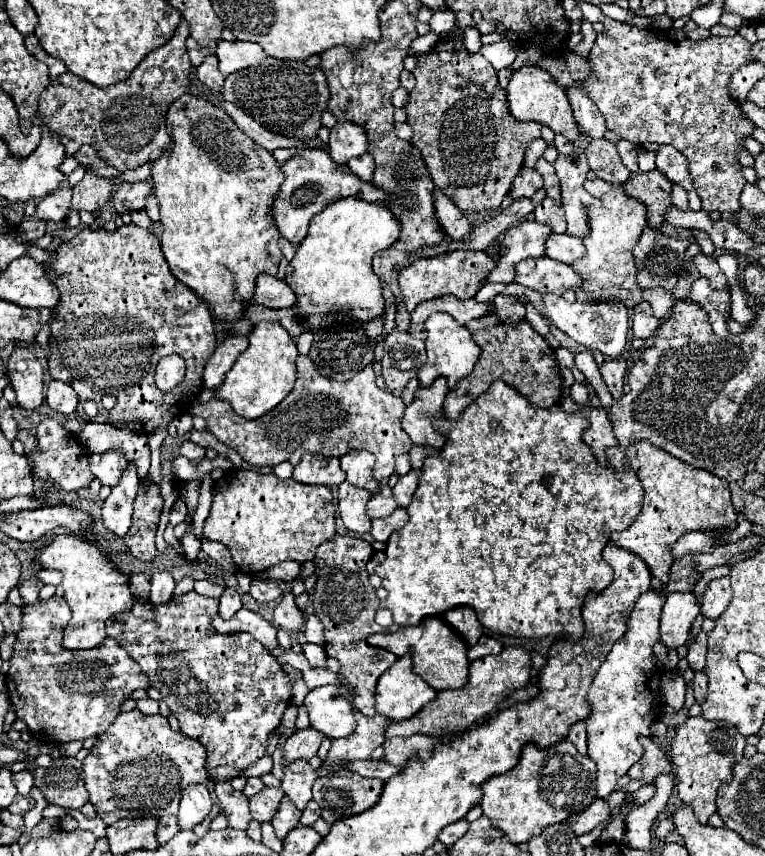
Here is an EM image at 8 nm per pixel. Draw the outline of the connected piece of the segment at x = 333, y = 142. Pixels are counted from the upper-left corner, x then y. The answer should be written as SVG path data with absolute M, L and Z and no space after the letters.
M338 123L330 129L330 157L336 163L348 163L352 157L366 153L368 149L368 135L364 127L356 123Z

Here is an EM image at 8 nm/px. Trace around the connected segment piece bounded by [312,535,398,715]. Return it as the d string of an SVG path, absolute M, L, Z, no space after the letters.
M338 535L332 541L326 541L316 551L316 575L318 583L314 587L314 613L324 625L326 637L326 655L338 659L340 663L340 681L352 693L352 705L364 715L376 715L374 709L374 691L378 677L396 663L398 657L384 649L370 647L366 637L370 633L382 633L384 629L374 621L380 599L376 597L374 587L368 583L366 563L370 561L374 549L368 541L356 539L352 535Z

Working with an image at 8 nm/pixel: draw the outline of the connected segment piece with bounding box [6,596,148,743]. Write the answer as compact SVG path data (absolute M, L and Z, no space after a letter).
M53 596L37 605L27 605L22 609L22 631L14 645L14 655L10 659L10 671L6 677L6 687L12 705L16 707L18 719L26 721L28 729L44 743L70 743L76 739L86 739L92 735L102 735L108 725L118 717L120 703L132 695L136 689L148 689L148 677L140 671L138 663L120 649L120 645L106 637L100 647L88 651L68 651L62 646L63 631L72 617L65 599Z

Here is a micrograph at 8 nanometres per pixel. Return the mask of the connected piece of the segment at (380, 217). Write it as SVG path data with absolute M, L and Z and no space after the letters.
M354 197L340 199L332 205L328 205L320 215L316 215L310 221L310 229L302 245L298 247L294 259L290 265L294 267L294 273L286 277L286 283L296 293L296 305L294 309L304 317L310 331L328 327L334 323L344 321L370 321L384 313L384 297L382 297L382 283L376 279L376 273L372 269L372 259L378 251L392 247L400 237L400 221L392 215L392 211L378 203L364 203Z

